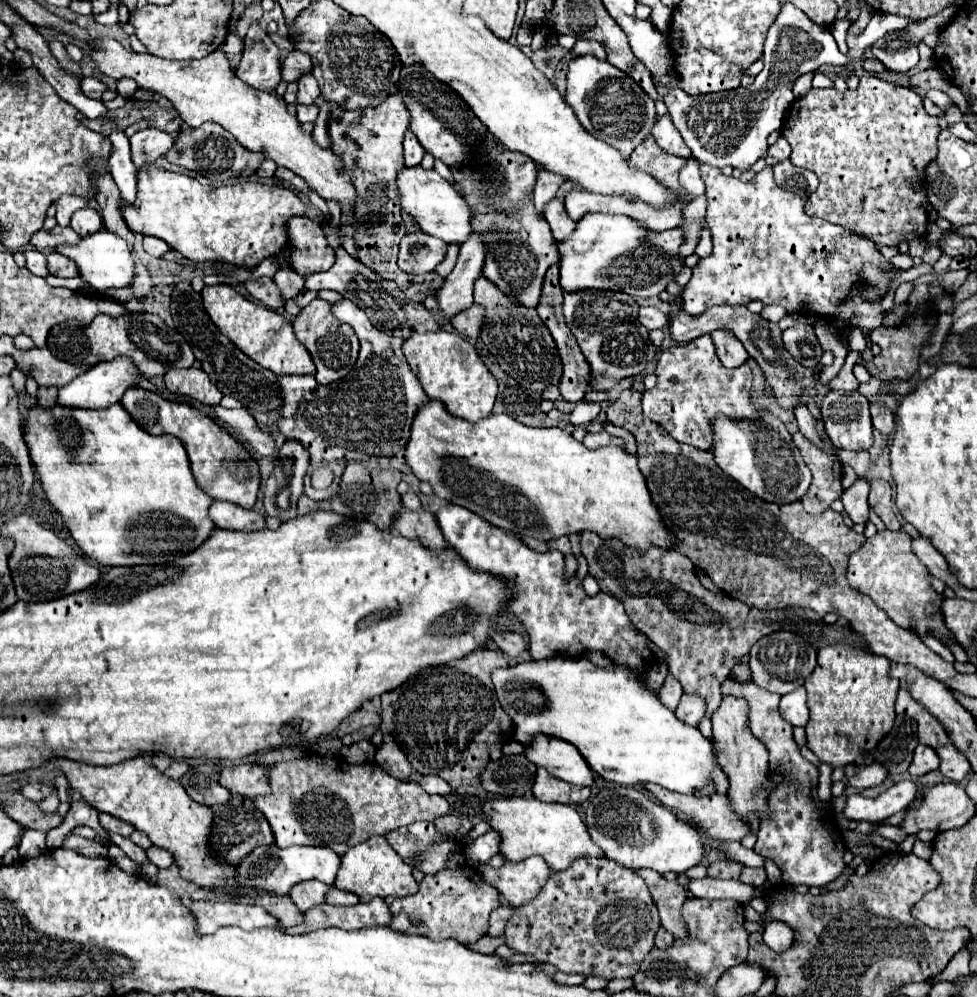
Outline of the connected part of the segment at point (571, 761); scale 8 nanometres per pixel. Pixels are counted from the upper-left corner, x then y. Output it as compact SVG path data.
M536 736L532 746L526 746L526 758L564 782L576 786L592 786L594 782L594 774L580 752L558 738Z

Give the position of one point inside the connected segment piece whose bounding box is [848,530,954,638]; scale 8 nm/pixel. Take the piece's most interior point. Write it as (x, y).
(884, 568)

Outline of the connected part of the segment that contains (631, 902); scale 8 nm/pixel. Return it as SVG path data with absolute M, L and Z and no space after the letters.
M580 856L566 870L554 872L532 902L516 908L506 928L506 944L562 972L614 980L636 974L640 960L654 948L658 928L654 900L634 870L608 858Z

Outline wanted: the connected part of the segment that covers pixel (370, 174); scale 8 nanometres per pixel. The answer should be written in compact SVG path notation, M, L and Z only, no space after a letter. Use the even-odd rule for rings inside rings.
M394 92L382 104L374 108L346 110L336 102L324 102L320 114L314 122L314 140L318 146L338 152L344 160L344 168L358 192L356 214L354 214L354 240L358 250L358 260L368 264L374 272L380 272L386 280L396 282L396 286L412 302L424 302L426 294L434 294L440 288L442 278L436 272L412 276L398 268L398 246L406 234L406 226L400 216L400 198L396 192L396 176L404 168L402 140L410 128L410 114L404 106L402 92Z

